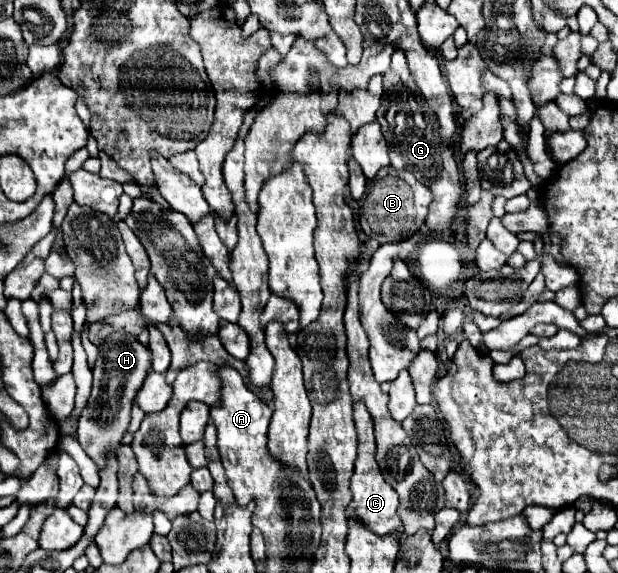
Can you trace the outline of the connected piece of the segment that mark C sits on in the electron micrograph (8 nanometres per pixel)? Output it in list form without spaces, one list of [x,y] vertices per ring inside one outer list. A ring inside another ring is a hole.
[[[356,402],[354,404],[354,424],[356,424],[356,432],[358,432],[358,458],[356,458],[356,468],[354,468],[354,476],[352,476],[352,506],[346,512],[348,518],[358,518],[360,522],[364,522],[364,526],[368,530],[372,530],[378,536],[386,536],[390,532],[402,532],[402,522],[396,514],[398,508],[398,494],[392,490],[392,486],[388,486],[384,482],[384,476],[376,464],[376,444],[374,444],[374,424],[370,420],[370,414],[364,408],[364,402]]]

